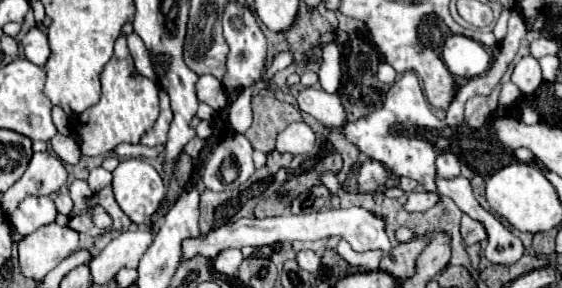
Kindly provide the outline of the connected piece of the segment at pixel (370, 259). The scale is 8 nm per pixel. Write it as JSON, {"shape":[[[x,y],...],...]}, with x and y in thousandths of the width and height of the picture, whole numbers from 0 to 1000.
{"shape":[[[603,837],[600,851],[600,878],[610,885],[610,899],[617,899],[617,913],[625,913],[628,927],[635,927],[635,941],[671,941],[674,934],[674,906],[681,892],[681,878],[674,872],[657,872],[657,878],[635,878],[625,865],[625,851],[617,837]]]}

